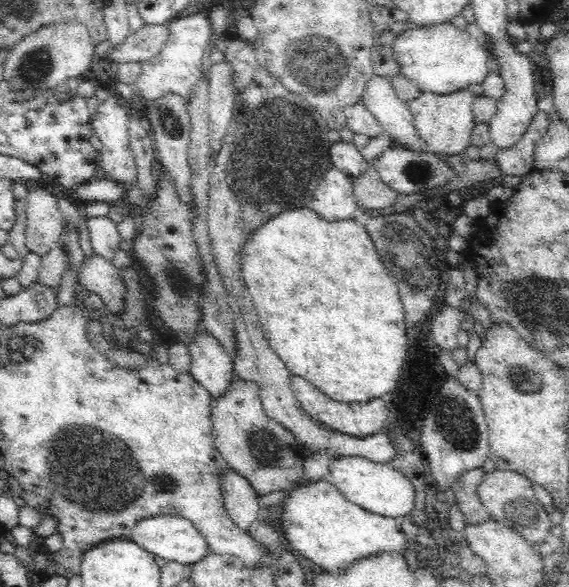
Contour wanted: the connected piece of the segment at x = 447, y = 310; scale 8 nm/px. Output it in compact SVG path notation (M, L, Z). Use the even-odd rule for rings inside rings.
M446 305L432 316L431 333L440 350L453 351L459 347L458 330L460 330L460 313Z

